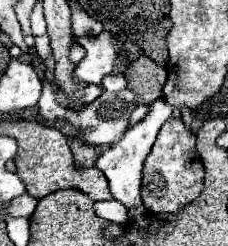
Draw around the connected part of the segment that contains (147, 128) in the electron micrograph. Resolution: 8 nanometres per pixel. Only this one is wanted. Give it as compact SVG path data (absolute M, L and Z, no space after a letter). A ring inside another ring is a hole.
M162 97L156 99L154 103L148 105L146 117L144 117L140 123L132 125L132 127L122 135L122 139L120 139L118 143L110 145L110 147L108 147L100 157L96 157L96 161L94 161L94 163L96 163L94 167L98 167L98 169L106 175L106 179L108 179L108 183L110 183L112 195L114 195L120 203L126 205L128 217L130 217L132 221L136 221L136 223L140 225L140 229L146 229L146 227L148 227L148 221L146 221L146 217L144 217L144 205L142 205L142 199L140 199L142 165L144 165L144 159L148 157L148 153L150 153L154 141L156 141L156 135L158 135L160 127L164 125L164 121L166 121L170 115L172 115L172 105L168 105Z

